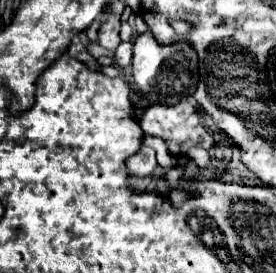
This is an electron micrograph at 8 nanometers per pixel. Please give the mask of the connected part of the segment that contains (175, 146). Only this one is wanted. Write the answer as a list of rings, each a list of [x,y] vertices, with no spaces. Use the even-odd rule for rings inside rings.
[[[186,101],[176,105],[150,105],[140,127],[148,135],[164,139],[172,155],[184,155],[192,147],[202,147],[206,151],[214,147],[214,137],[200,123],[198,111]]]

